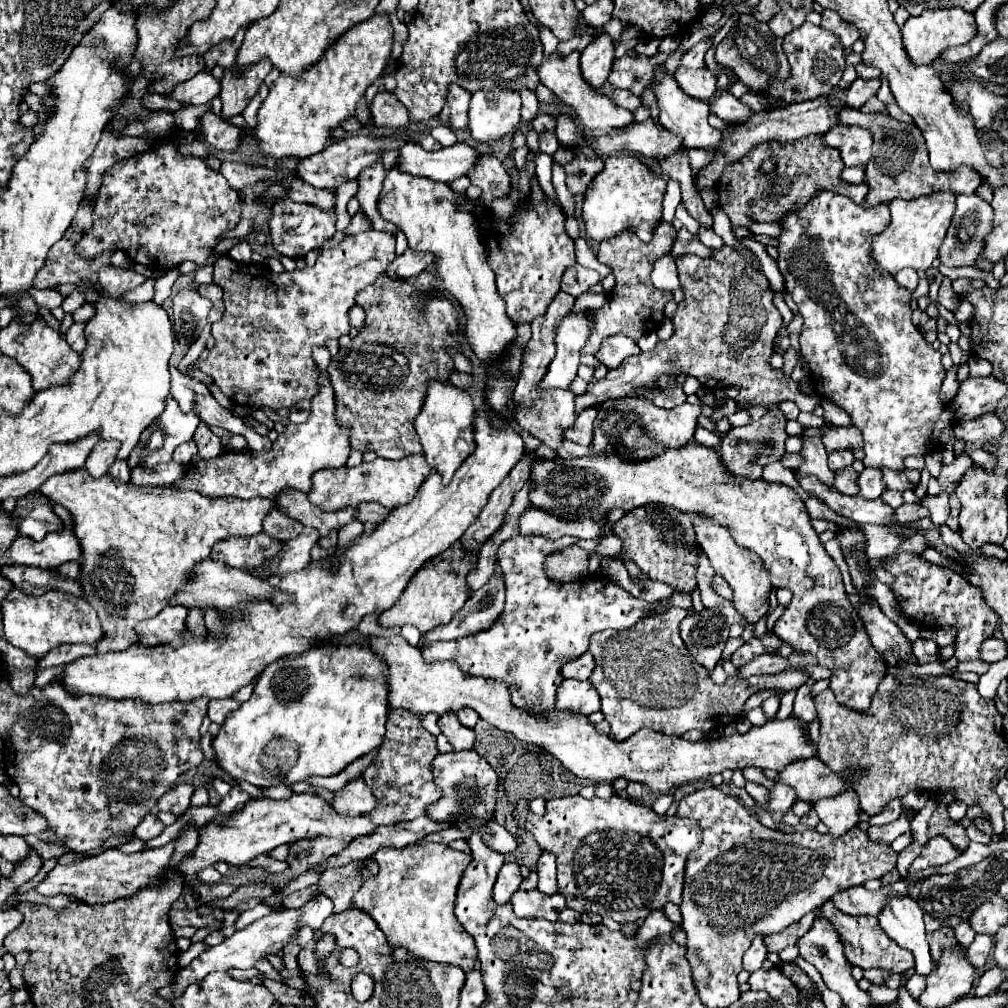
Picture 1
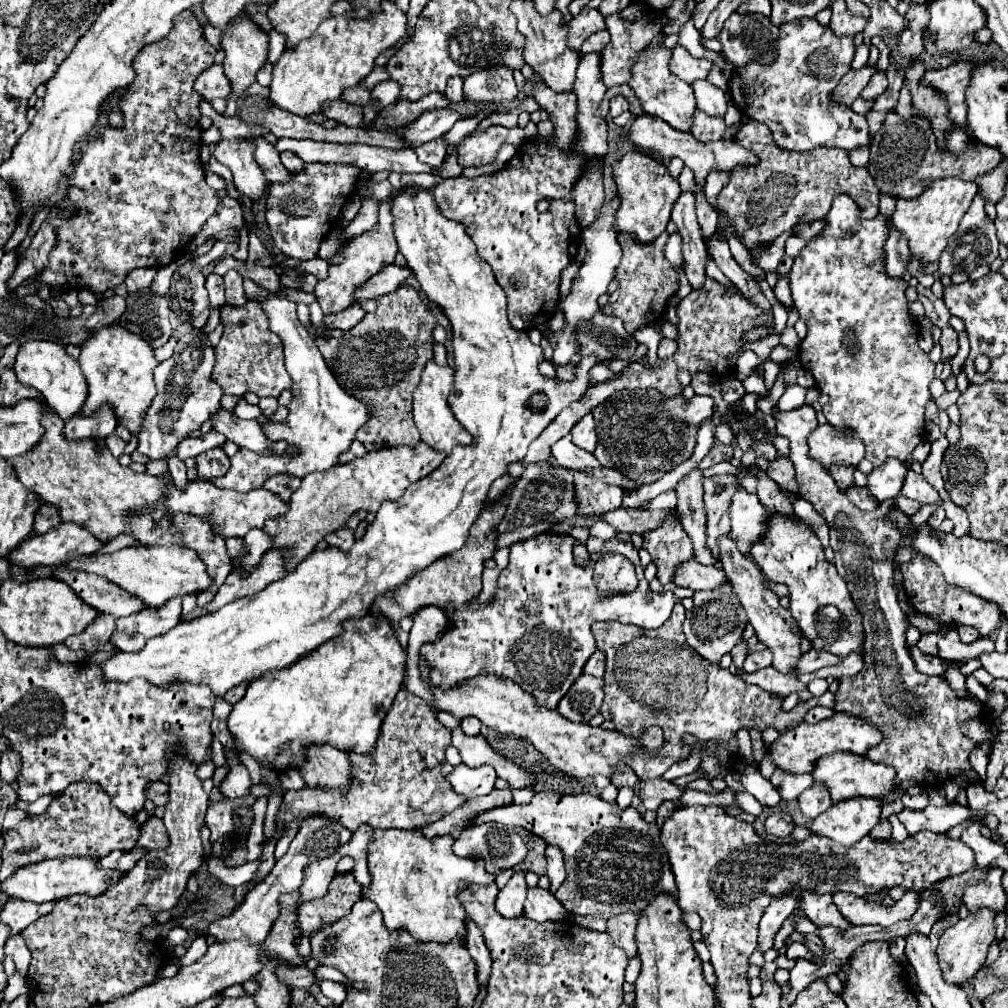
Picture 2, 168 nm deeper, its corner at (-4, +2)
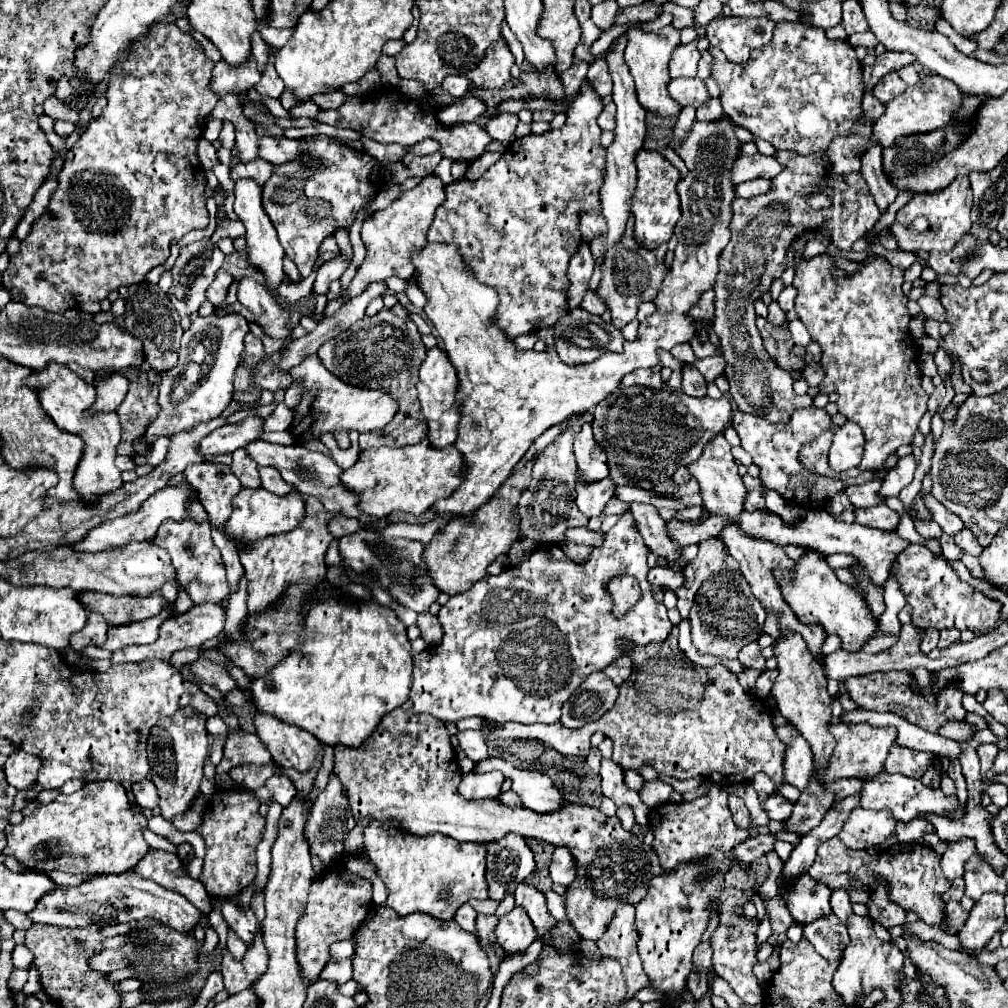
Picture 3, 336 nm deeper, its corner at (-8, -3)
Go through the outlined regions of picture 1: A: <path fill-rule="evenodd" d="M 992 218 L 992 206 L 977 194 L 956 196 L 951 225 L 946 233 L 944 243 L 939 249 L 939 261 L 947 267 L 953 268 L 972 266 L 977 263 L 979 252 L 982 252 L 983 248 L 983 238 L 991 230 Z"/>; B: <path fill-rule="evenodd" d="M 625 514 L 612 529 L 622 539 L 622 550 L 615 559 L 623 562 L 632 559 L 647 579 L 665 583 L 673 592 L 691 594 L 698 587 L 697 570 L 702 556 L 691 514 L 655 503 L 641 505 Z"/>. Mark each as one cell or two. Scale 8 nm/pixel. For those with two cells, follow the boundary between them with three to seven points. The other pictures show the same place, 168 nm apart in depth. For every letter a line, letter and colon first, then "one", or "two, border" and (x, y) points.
A: one
B: one

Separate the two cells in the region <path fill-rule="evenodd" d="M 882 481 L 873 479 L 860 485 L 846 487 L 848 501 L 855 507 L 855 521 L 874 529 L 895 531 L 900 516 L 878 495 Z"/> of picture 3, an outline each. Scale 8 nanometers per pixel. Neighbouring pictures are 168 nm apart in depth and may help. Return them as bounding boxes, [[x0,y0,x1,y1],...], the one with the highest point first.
[[846,479,883,509],[855,501,900,531]]

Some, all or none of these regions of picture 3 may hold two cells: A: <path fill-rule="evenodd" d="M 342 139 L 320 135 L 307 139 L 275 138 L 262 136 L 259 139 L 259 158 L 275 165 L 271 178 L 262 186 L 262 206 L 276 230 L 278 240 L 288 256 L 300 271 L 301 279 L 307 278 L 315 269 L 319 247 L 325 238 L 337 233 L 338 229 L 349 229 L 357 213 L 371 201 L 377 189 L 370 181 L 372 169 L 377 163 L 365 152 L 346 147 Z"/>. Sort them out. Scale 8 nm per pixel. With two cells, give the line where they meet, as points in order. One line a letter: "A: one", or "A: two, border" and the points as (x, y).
A: two, border (299, 140), (298, 156), (275, 166)

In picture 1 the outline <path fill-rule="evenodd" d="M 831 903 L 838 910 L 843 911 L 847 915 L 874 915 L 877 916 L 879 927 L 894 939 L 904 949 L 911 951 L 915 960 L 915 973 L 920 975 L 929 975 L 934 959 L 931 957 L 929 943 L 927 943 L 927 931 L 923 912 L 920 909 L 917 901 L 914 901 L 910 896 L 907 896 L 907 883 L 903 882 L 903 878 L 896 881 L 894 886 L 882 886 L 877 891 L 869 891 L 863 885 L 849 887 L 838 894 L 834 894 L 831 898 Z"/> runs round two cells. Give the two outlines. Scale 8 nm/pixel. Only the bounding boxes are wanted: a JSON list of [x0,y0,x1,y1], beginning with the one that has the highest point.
[[831,878,907,916],[877,895,934,975]]

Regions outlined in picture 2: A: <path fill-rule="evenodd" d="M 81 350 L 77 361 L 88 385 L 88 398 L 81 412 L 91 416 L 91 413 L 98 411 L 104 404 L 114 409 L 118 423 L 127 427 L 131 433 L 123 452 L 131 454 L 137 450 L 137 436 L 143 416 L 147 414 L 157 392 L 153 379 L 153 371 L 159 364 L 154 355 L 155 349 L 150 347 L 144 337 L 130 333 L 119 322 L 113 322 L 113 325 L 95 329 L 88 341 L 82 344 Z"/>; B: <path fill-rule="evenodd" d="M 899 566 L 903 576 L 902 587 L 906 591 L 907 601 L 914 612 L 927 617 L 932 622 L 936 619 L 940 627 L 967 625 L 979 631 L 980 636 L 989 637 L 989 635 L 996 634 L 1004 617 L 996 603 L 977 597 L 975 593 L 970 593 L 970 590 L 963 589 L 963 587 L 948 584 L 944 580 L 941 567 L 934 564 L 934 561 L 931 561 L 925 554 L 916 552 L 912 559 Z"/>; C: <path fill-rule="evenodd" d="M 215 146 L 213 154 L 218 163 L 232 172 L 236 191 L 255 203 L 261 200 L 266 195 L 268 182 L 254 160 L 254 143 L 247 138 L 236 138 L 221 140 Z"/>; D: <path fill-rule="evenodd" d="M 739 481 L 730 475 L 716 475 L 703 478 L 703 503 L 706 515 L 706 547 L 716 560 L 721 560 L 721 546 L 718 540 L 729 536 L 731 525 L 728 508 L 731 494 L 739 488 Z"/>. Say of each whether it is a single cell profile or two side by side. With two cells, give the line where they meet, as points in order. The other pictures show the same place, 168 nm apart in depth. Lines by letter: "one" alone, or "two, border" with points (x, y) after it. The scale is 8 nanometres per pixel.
A: one
B: one
C: one
D: one

